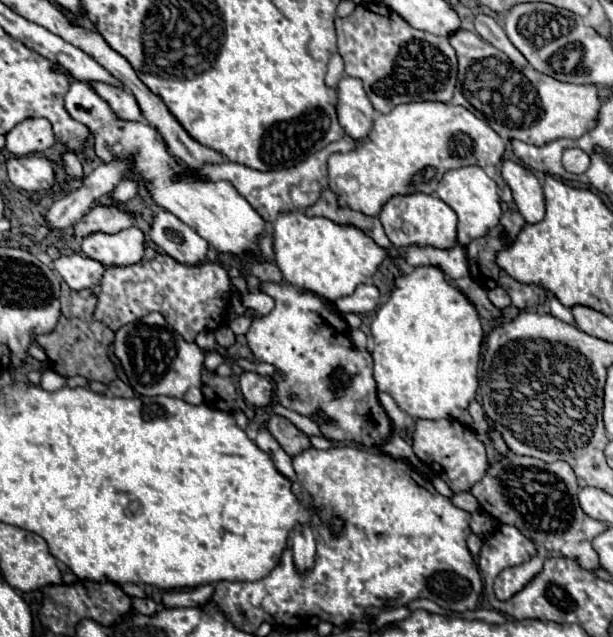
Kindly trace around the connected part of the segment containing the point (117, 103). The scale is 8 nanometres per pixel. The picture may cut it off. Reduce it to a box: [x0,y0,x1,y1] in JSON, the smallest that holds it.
[93,82,143,120]

